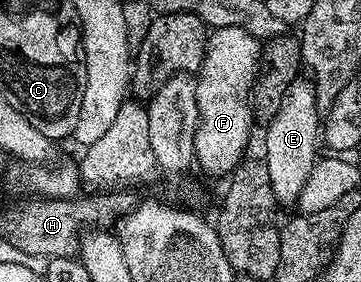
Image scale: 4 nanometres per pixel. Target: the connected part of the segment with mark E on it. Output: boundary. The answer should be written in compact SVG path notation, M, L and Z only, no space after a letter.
M300 78L291 83L281 110L277 110L271 123L266 125L265 132L267 137L263 140L261 156L267 162L273 194L280 205L287 204L290 200L292 203L298 197L301 186L305 186L305 178L309 178L320 155L321 110L315 104L315 86L310 79Z

